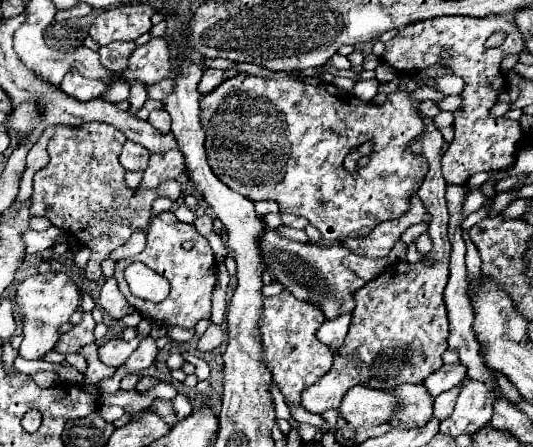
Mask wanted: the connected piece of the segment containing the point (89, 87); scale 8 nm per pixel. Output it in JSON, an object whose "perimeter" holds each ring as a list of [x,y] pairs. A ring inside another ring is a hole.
{"perimeter":[[[75,68],[67,72],[67,76],[63,78],[61,86],[59,86],[63,92],[75,96],[77,100],[93,100],[93,98],[99,98],[101,92],[105,90],[105,84],[101,78],[85,78],[81,76]]]}

